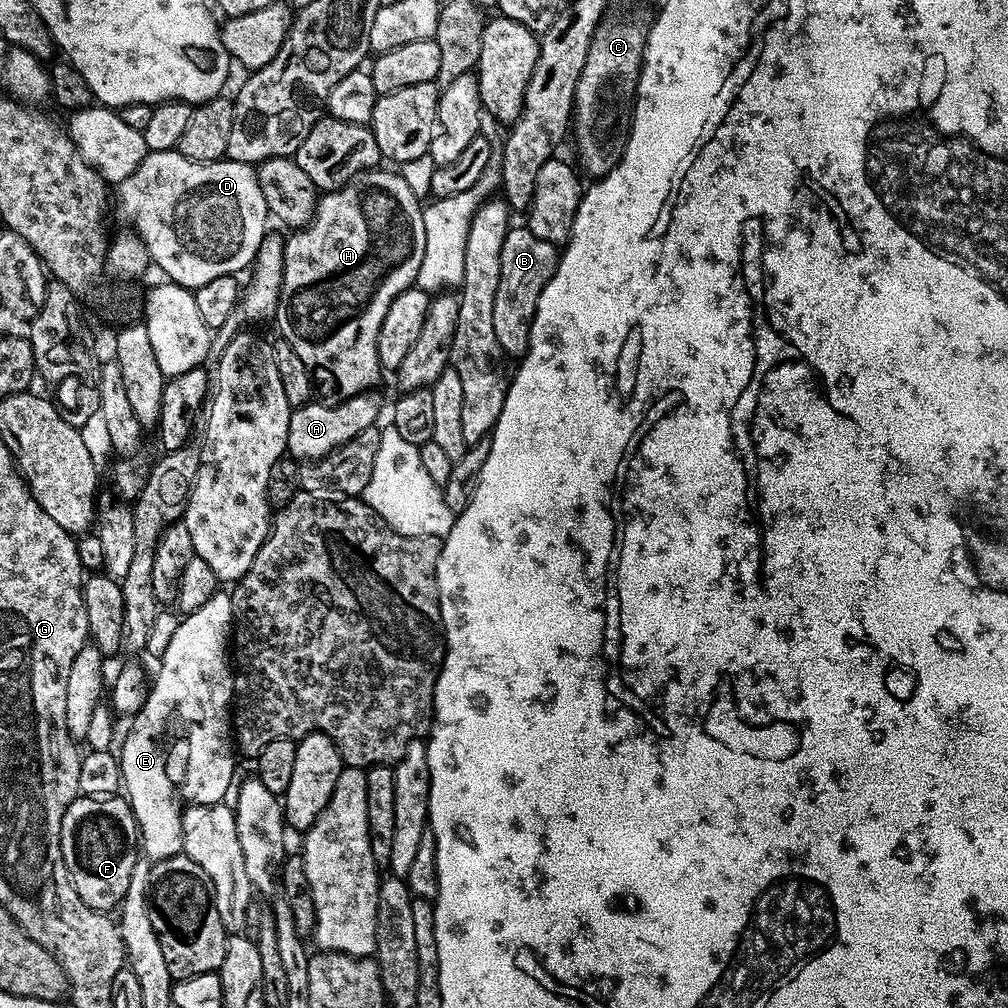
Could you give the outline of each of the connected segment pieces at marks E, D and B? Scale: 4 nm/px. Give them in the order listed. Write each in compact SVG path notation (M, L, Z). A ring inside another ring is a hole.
M217 590L205 604L198 606L198 610L187 613L179 621L164 656L159 657L160 669L156 672L156 681L151 681L147 700L135 714L132 729L124 745L118 749L122 792L136 819L138 844L143 855L153 862L181 855L184 851L184 817L176 788L181 798L188 800L184 802L193 805L219 804L225 799L228 787L229 792L233 787L232 775L236 772L237 760L232 723L234 668L230 663L230 625L233 620L231 595Z
M178 151L149 152L130 178L118 186L120 208L133 224L135 235L144 241L148 259L165 272L173 284L195 290L214 282L214 278L236 276L255 260L268 228L270 213L257 169L250 164L227 158L218 160L188 160Z
M527 226L509 227L502 242L502 278L494 298L494 338L498 338L502 350L509 358L523 358L526 354L538 298L554 274L557 259L557 245L542 242L542 238L534 238Z

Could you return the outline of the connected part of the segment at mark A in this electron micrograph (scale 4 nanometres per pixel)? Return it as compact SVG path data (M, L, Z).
M372 394L351 396L343 402L309 402L293 408L287 455L297 462L311 462L329 456L335 448L350 442L362 430L373 427L380 416L380 404Z

